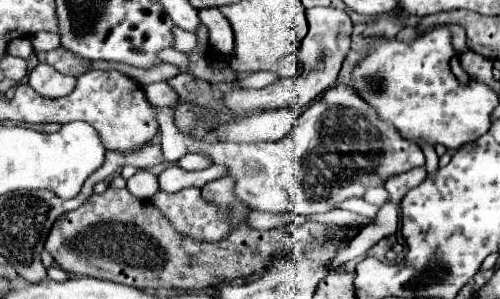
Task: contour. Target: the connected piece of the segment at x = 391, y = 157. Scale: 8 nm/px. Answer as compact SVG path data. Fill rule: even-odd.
M351 85L329 87L321 99L317 99L311 107L307 107L299 115L293 129L275 143L251 143L251 145L241 143L239 145L239 143L221 143L221 141L207 143L203 139L195 139L177 129L177 125L173 121L173 109L169 109L169 107L155 107L155 119L161 129L163 155L169 163L175 163L177 159L181 159L187 153L201 153L201 155L209 157L213 165L227 167L227 175L235 181L233 193L241 203L245 203L249 209L259 209L259 211L269 211L269 213L291 213L291 215L327 213L327 211L337 209L339 203L343 203L347 199L353 199L353 197L363 199L365 191L369 187L379 187L381 183L385 183L385 179L389 175L401 175L413 167L425 165L423 151L415 143L397 135L397 131L393 131L393 127L389 127L389 123L377 119L377 111L373 111L373 107L369 107L357 95L357 89ZM315 151L339 151L339 153L335 153L335 163L327 163L321 155L315 155Z

